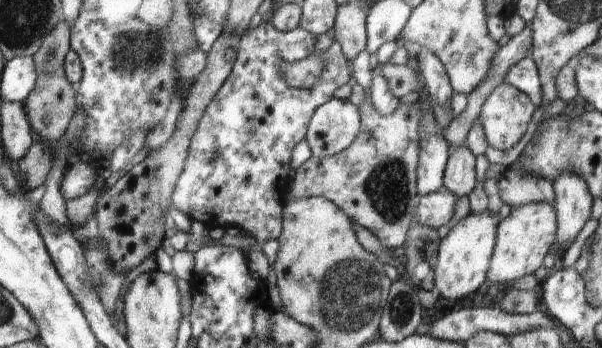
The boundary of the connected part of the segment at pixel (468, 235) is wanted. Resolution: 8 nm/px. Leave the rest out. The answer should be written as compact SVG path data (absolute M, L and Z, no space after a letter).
M487 209L482 212L471 212L450 228L440 241L438 256L433 261L429 286L438 289L439 295L445 299L461 299L476 291L486 279L496 244L498 223L497 214L492 214Z

